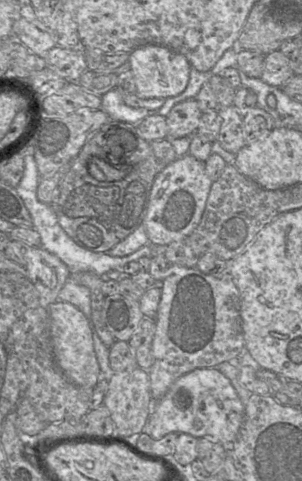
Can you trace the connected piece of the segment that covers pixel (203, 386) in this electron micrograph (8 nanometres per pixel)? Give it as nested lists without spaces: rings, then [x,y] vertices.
[[[198,368],[176,379],[164,396],[154,402],[143,432],[153,439],[161,439],[169,433],[184,433],[197,439],[209,438],[223,446],[229,446],[236,440],[244,418],[245,405],[230,381],[216,368]]]

